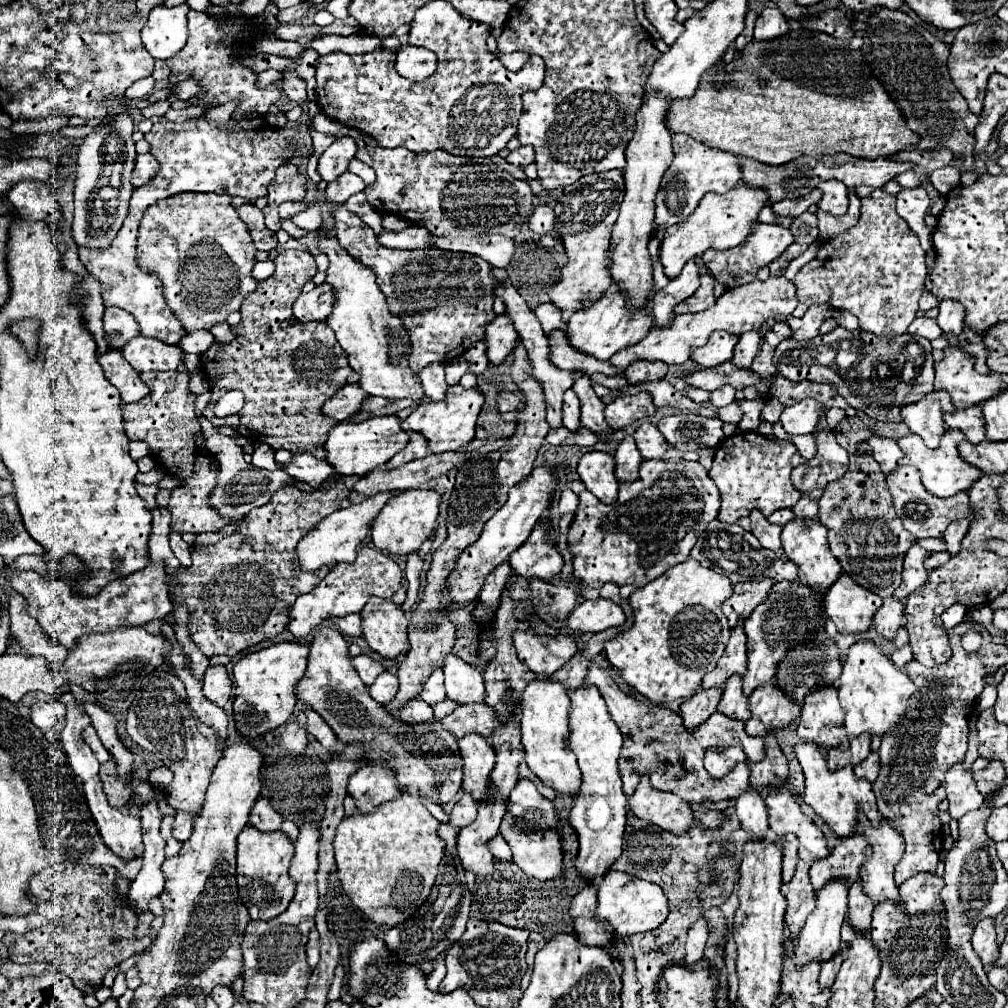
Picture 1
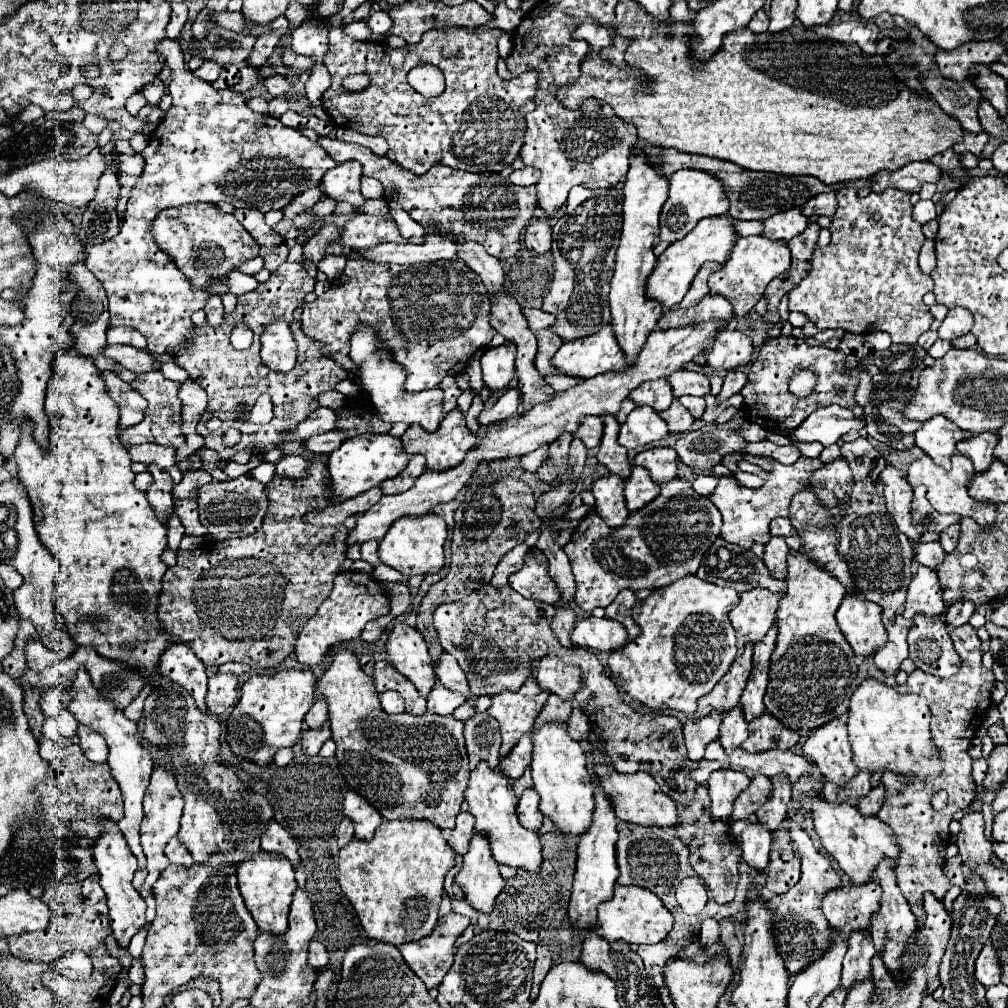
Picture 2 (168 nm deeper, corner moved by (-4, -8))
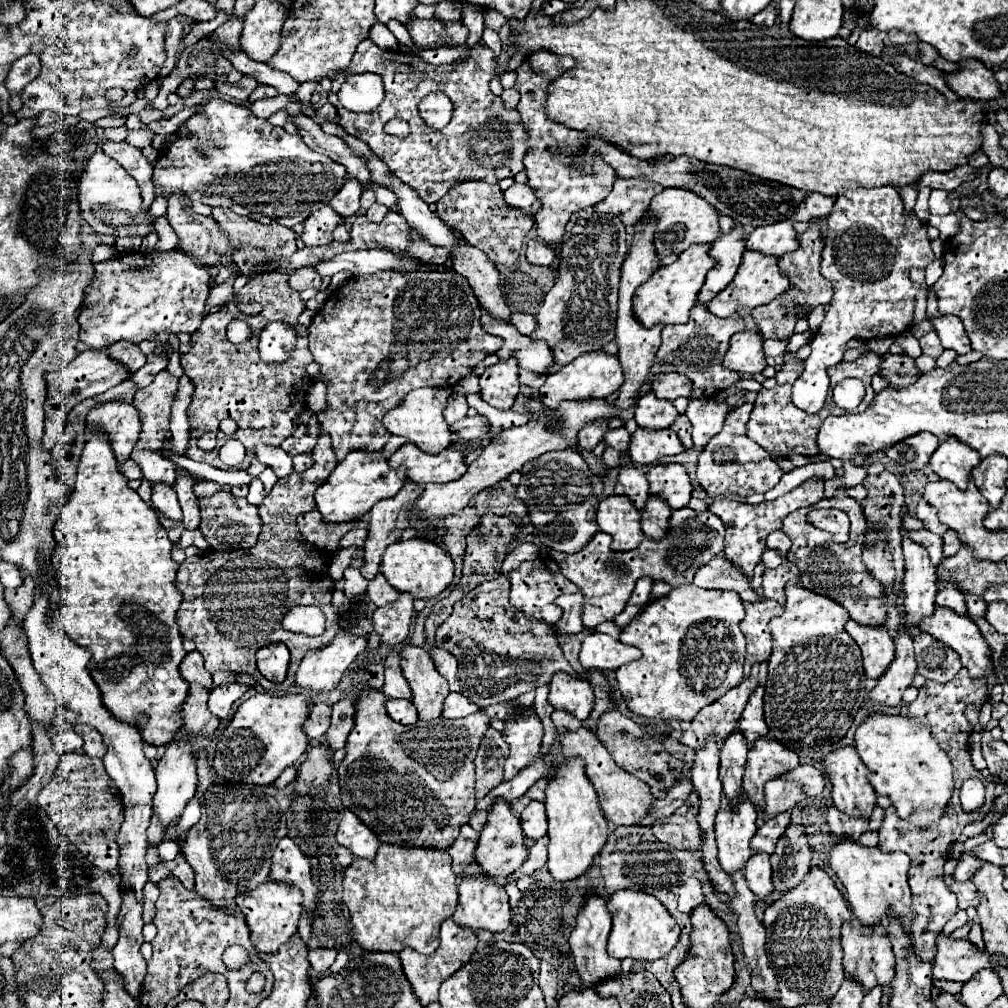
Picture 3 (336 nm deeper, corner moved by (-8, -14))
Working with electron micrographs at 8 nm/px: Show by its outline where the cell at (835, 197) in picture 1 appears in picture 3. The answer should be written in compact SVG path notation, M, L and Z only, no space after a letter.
M808 194L796 212L796 222L810 222L814 218L826 218L832 212L834 196Z

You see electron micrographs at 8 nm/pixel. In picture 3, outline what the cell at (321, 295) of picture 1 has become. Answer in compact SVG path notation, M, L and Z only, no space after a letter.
M428 270L428 272L378 272L374 276L354 276L350 278L340 290L334 290L330 294L330 298L326 300L326 304L314 314L312 324L308 326L308 340L310 340L310 352L314 354L314 362L320 364L320 372L324 374L324 378L330 382L328 386L328 406L324 412L318 412L318 418L322 420L322 430L328 432L331 436L334 452L338 456L338 460L342 460L346 456L346 452L352 450L366 450L368 446L368 438L374 432L384 432L382 426L382 418L388 410L392 410L394 406L398 406L404 396L414 390L414 388L424 388L424 386L446 386L452 388L454 384L458 384L464 376L468 376L472 372L472 368L484 360L488 354L494 354L500 350L502 340L498 336L492 336L484 330L482 322L482 308L468 284L468 280L454 272L454 270Z

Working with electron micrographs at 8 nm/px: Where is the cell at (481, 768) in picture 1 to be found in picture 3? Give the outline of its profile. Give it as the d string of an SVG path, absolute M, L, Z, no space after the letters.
M496 800L488 810L488 820L480 832L480 840L476 846L476 862L482 866L482 870L490 876L510 876L516 868L522 866L522 862L528 858L528 846L524 844L524 834L520 828L520 820L512 812L510 802Z

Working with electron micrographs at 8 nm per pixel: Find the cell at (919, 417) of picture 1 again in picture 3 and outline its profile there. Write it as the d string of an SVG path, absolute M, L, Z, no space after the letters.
M950 436L940 442L936 452L930 456L930 468L944 480L954 482L960 490L968 486L970 468L978 464L980 456L968 444L958 442L958 438Z

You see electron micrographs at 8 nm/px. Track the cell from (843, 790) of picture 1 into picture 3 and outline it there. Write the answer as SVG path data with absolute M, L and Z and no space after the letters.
M838 838L830 848L830 868L844 884L846 900L862 924L878 924L886 916L886 908L892 906L894 912L902 918L906 932L910 932L910 920L914 914L910 908L908 888L910 856L906 852L884 852L880 846L862 846L850 838Z

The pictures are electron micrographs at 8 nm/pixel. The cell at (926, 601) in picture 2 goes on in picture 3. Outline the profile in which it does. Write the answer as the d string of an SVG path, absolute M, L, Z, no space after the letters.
M936 606L932 616L924 618L918 628L958 652L960 662L972 678L988 676L990 648L970 616L958 616L950 608Z

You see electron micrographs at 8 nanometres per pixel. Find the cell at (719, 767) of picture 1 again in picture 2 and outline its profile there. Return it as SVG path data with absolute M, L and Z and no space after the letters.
M716 770L716 774L712 774L708 780L710 798L712 798L712 806L710 806L712 818L722 820L722 822L730 822L732 820L730 818L732 806L734 806L738 794L742 790L746 790L748 784L750 784L750 780L742 772Z

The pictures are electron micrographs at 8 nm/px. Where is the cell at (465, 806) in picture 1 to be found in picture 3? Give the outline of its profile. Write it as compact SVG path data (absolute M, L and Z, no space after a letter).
M464 824L460 828L460 836L448 848L448 854L452 856L452 870L456 874L462 874L464 868L474 862L474 848L478 838L480 838L480 832L474 830L470 824Z

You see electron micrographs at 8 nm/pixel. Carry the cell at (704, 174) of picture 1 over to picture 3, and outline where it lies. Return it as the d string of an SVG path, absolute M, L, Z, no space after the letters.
M664 188L660 194L654 196L648 212L654 212L658 216L658 228L656 228L656 238L654 246L660 252L660 258L666 254L680 254L690 244L696 242L714 242L720 236L720 214L716 208L706 202L702 196L698 196L692 190L686 188Z

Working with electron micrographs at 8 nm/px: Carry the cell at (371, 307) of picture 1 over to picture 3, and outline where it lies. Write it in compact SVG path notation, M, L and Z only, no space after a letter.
M426 387L409 392L402 403L390 410L384 416L384 426L388 432L408 438L408 442L418 444L420 450L436 454L450 446L450 428L444 422L444 408L448 404L448 398L452 394L452 388Z

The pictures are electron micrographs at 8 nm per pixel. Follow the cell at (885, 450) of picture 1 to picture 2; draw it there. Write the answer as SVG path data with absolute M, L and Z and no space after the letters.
M886 466L882 472L882 482L884 482L884 496L886 496L886 510L892 514L898 530L906 534L912 542L912 548L920 542L922 534L914 528L912 524L912 514L910 514L910 502L912 502L912 486L904 478L904 472L900 472L894 466Z

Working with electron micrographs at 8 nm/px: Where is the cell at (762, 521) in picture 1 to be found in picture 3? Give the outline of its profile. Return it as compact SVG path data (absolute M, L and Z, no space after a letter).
M790 560L782 562L778 568L766 568L762 582L764 598L772 598L778 600L778 604L784 604L784 586L788 580L798 582L798 568L790 564Z

